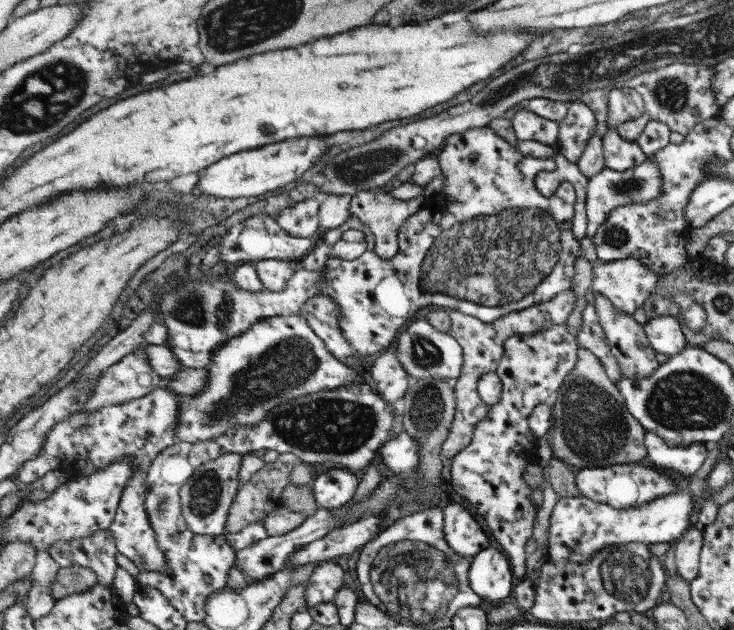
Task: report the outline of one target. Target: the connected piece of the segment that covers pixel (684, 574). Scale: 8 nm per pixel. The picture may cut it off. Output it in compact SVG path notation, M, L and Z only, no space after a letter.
M687 528L673 544L673 558L677 574L686 581L693 580L699 566L702 531Z

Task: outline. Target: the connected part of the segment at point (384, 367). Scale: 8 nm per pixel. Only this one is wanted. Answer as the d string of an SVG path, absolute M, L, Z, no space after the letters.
M397 348L385 350L375 360L371 375L380 396L387 402L395 404L410 388L410 374L403 367L397 355Z

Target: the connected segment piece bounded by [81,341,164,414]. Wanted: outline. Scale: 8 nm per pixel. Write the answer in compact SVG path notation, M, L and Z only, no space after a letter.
M145 341L135 352L127 354L123 360L111 366L104 373L104 376L96 384L94 391L90 393L88 402L84 404L81 412L90 414L105 406L121 405L144 398L164 383L164 379L150 368L151 364L149 364L149 360L145 356L145 353L147 353L147 345L149 344Z

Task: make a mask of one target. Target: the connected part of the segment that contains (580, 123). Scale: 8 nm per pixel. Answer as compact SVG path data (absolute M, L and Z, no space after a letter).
M583 101L573 102L568 115L559 121L558 152L570 161L579 162L588 142L597 132L597 115Z

